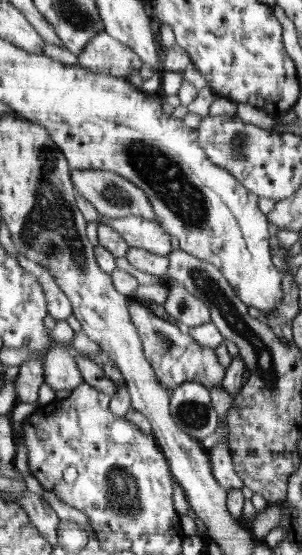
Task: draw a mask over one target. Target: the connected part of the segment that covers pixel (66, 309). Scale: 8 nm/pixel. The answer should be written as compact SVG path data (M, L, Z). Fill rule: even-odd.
M18 252L18 261L20 266L27 273L36 275L36 279L43 285L43 291L46 293L50 305L48 305L48 311L51 312L52 318L55 320L66 320L73 315L72 305L66 294L54 281L54 277L39 264L29 261L24 257L21 252Z

